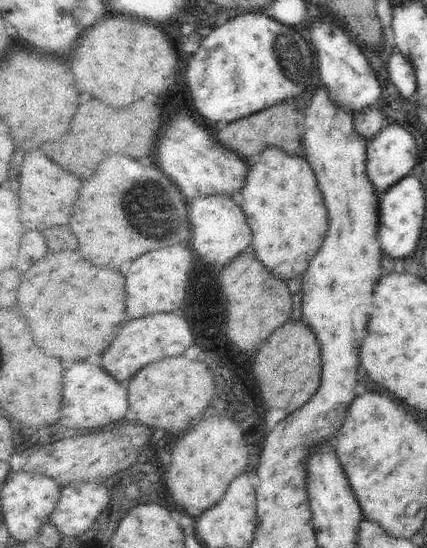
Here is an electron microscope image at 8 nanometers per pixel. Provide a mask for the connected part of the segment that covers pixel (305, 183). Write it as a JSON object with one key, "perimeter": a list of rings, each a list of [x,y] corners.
{"perimeter":[[[272,147],[252,163],[248,185],[241,193],[241,204],[255,232],[255,248],[264,265],[284,281],[304,275],[312,259],[322,249],[330,215],[316,171],[306,159],[292,157],[280,147]]]}

